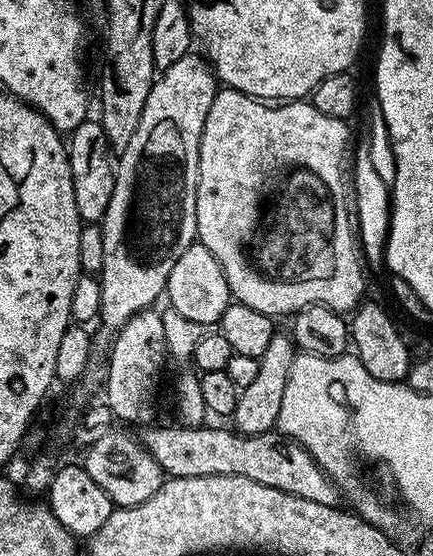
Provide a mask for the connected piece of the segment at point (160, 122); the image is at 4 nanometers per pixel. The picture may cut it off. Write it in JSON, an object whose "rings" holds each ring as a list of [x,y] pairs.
{"rings":[[[191,52],[184,55],[180,60],[176,60],[176,64],[172,64],[167,70],[161,71],[154,79],[154,87],[152,92],[148,92],[148,100],[144,104],[144,112],[140,116],[140,128],[136,128],[132,140],[128,140],[128,148],[124,148],[116,158],[116,173],[114,176],[114,188],[112,190],[112,200],[108,202],[108,212],[104,212],[100,227],[103,234],[104,244],[104,262],[100,273],[100,281],[102,284],[102,312],[100,315],[100,323],[106,330],[102,330],[96,334],[96,342],[109,347],[113,342],[115,335],[119,330],[124,328],[126,322],[136,316],[142,310],[151,309],[155,305],[154,301],[159,297],[163,297],[166,281],[172,272],[172,268],[176,264],[176,260],[180,260],[180,256],[184,256],[184,252],[198,237],[198,225],[196,224],[196,192],[198,191],[198,161],[200,160],[200,140],[204,132],[204,120],[208,120],[208,108],[212,108],[212,100],[218,93],[220,86],[216,81],[216,75],[207,59],[201,53]]]}

